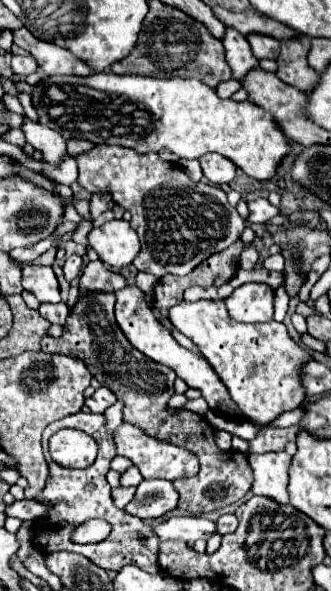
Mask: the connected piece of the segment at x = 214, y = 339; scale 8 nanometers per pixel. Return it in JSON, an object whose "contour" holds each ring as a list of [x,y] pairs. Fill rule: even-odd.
{"contour":[[[222,300],[210,302],[180,302],[168,310],[168,320],[186,334],[202,352],[226,384],[232,400],[242,414],[256,424],[268,424],[282,412],[296,410],[306,400],[306,390],[300,380],[302,366],[312,356],[302,350],[288,334],[286,326],[276,320],[260,324],[242,324],[230,318]]]}

